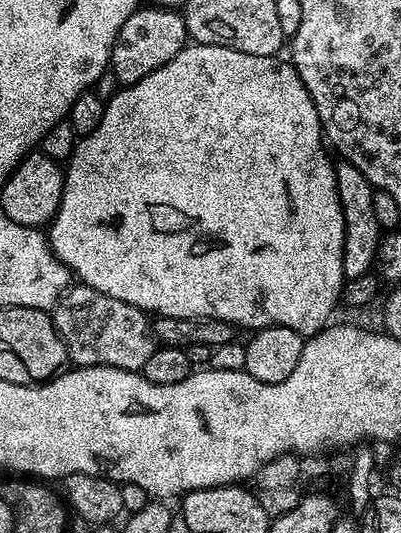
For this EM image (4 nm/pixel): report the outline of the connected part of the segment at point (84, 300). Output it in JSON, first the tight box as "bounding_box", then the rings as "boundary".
{"bounding_box":[51,284,157,372],"boundary":[[[75,284],[66,290],[64,297],[54,306],[51,315],[59,335],[67,346],[69,360],[76,367],[109,366],[139,372],[144,369],[147,360],[150,359],[157,347],[148,315],[143,310],[84,284]]]}

